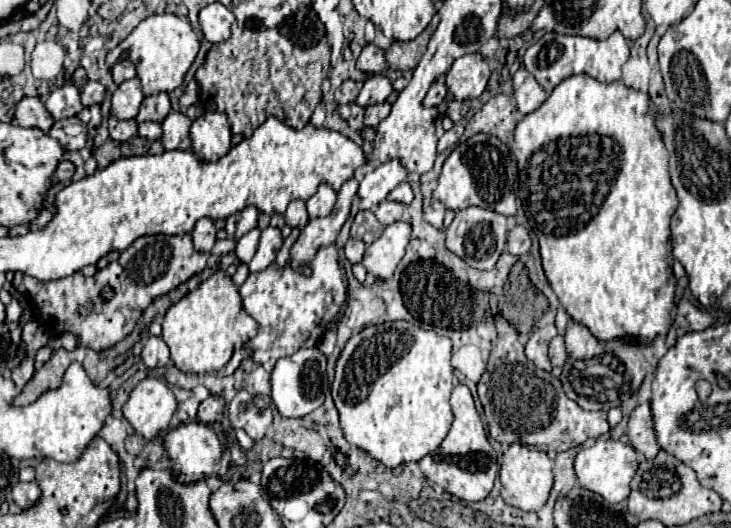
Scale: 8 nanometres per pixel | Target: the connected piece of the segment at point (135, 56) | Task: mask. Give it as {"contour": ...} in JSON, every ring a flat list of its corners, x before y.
{"contour":[[163,13,143,19,115,49,108,53,105,61,109,69,112,69,124,51,129,53,129,59,137,67,137,77,141,79,145,95,157,95,161,91,171,93,183,83,183,77,199,51,199,39,193,33,189,21,183,21,177,15]]}

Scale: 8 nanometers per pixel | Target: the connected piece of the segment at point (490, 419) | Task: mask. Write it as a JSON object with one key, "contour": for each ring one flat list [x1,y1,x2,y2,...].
{"contour":[[501,315,491,317,497,339,491,347,489,363,477,383,477,395,485,411,489,435,499,443,533,445,539,451,567,451,583,445,587,439,597,439,609,433,605,411,585,411,571,401,557,377,535,367,523,353,517,339,517,329]]}

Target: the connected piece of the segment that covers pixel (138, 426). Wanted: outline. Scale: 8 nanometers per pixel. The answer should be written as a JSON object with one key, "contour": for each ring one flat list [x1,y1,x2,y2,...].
{"contour":[[147,377,133,391,123,407,125,419,145,439,157,439,169,429,169,421,177,411,173,391,159,379]]}

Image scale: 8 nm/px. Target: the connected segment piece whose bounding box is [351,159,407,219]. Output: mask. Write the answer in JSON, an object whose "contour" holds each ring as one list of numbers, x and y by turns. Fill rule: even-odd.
{"contour":[[391,159,387,163,377,165,373,171,369,171,363,181,359,183,359,191,353,199,351,219,361,209,373,209,373,205,385,201,385,197,407,179,407,169,399,159]]}

